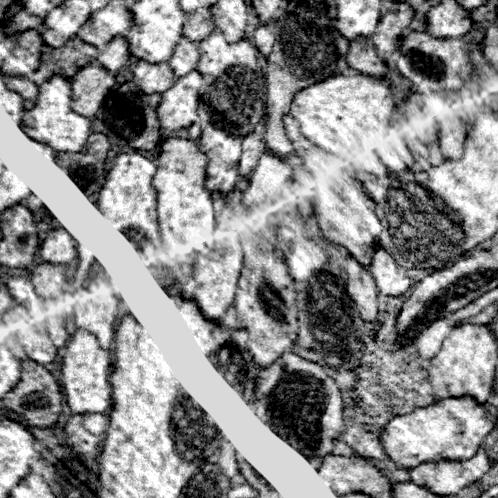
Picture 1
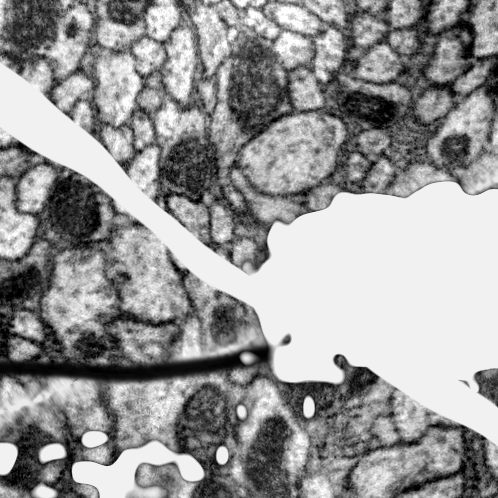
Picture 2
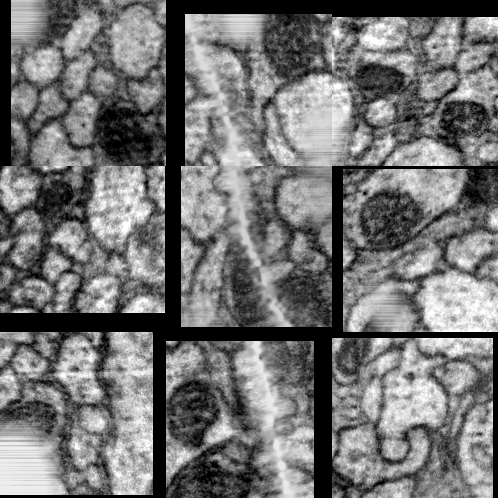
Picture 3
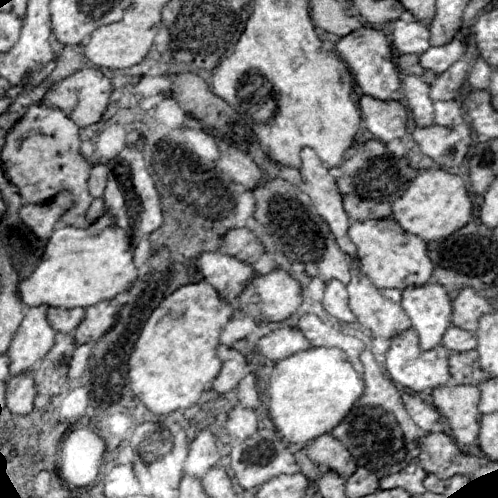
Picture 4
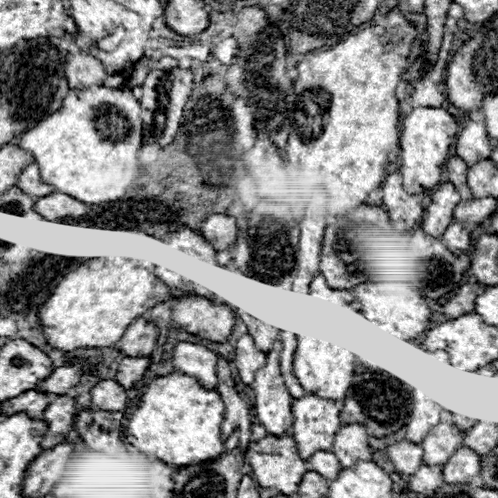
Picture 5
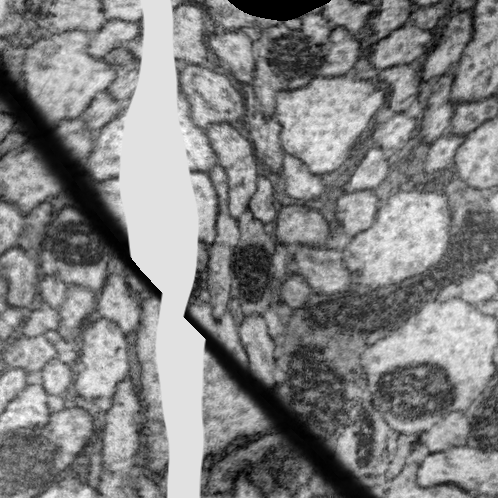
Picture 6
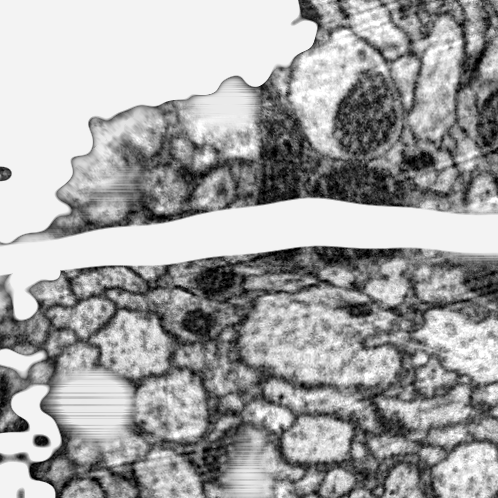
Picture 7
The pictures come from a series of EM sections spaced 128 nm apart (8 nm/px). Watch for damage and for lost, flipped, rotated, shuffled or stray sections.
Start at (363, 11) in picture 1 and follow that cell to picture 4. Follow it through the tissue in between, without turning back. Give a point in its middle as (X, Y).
(362, 483)

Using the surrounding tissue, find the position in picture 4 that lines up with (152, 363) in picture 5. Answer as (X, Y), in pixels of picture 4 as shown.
(266, 368)

